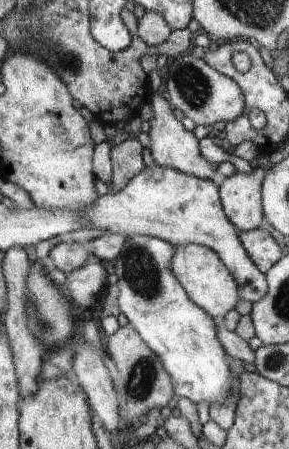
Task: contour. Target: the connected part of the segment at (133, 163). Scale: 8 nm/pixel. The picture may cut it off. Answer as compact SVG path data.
M127 139L111 148L112 190L122 191L144 169L142 145L138 139Z

